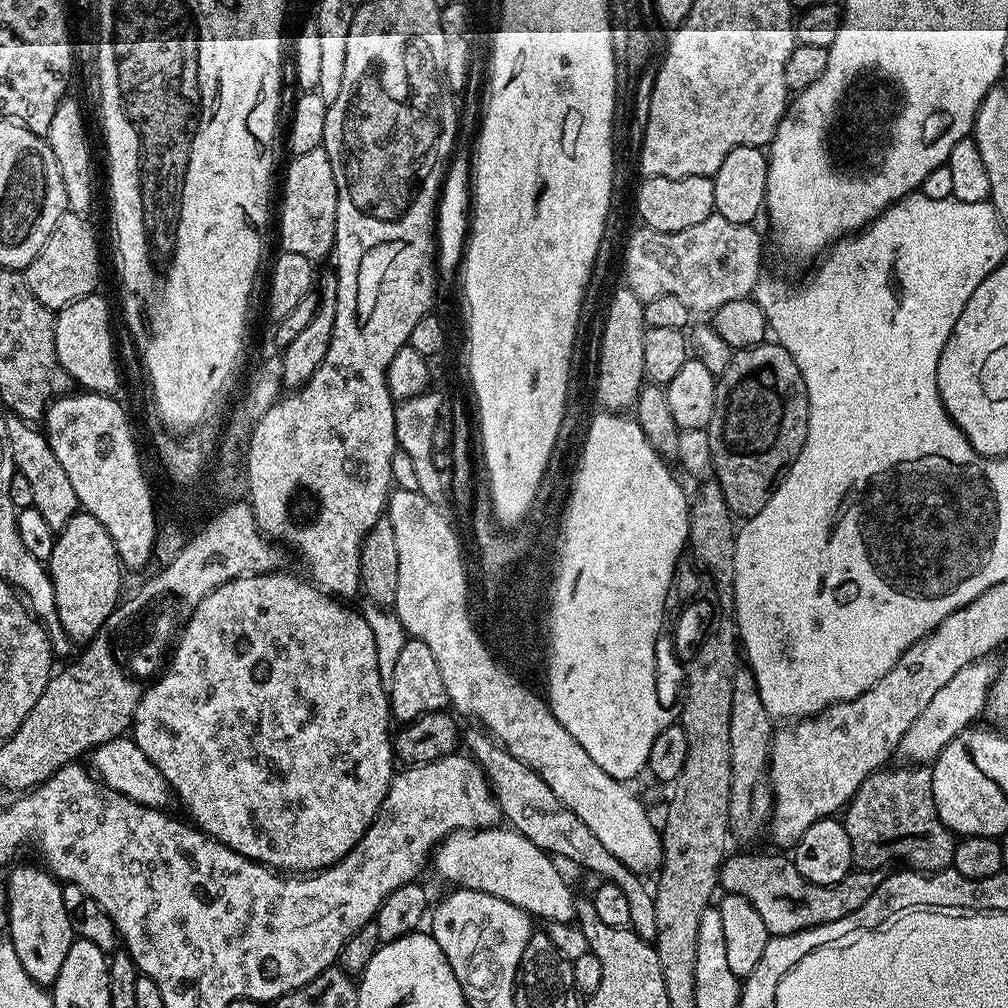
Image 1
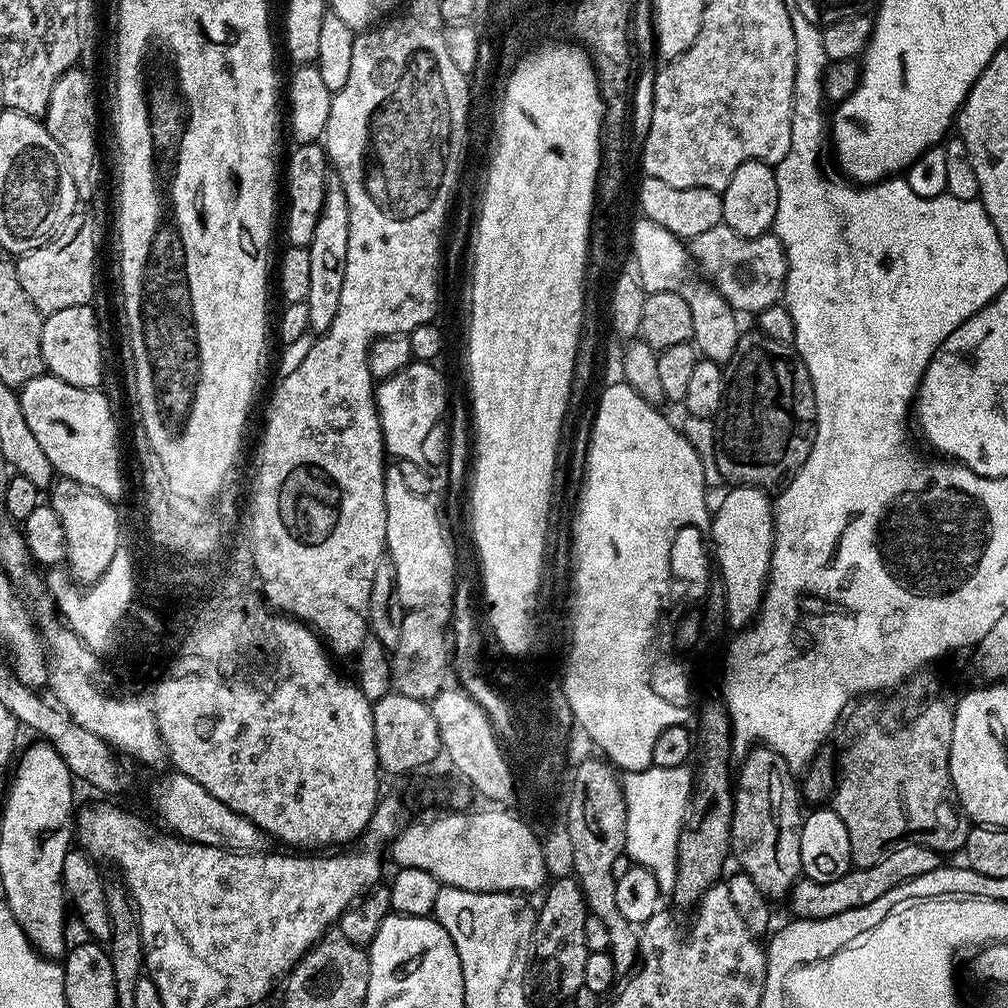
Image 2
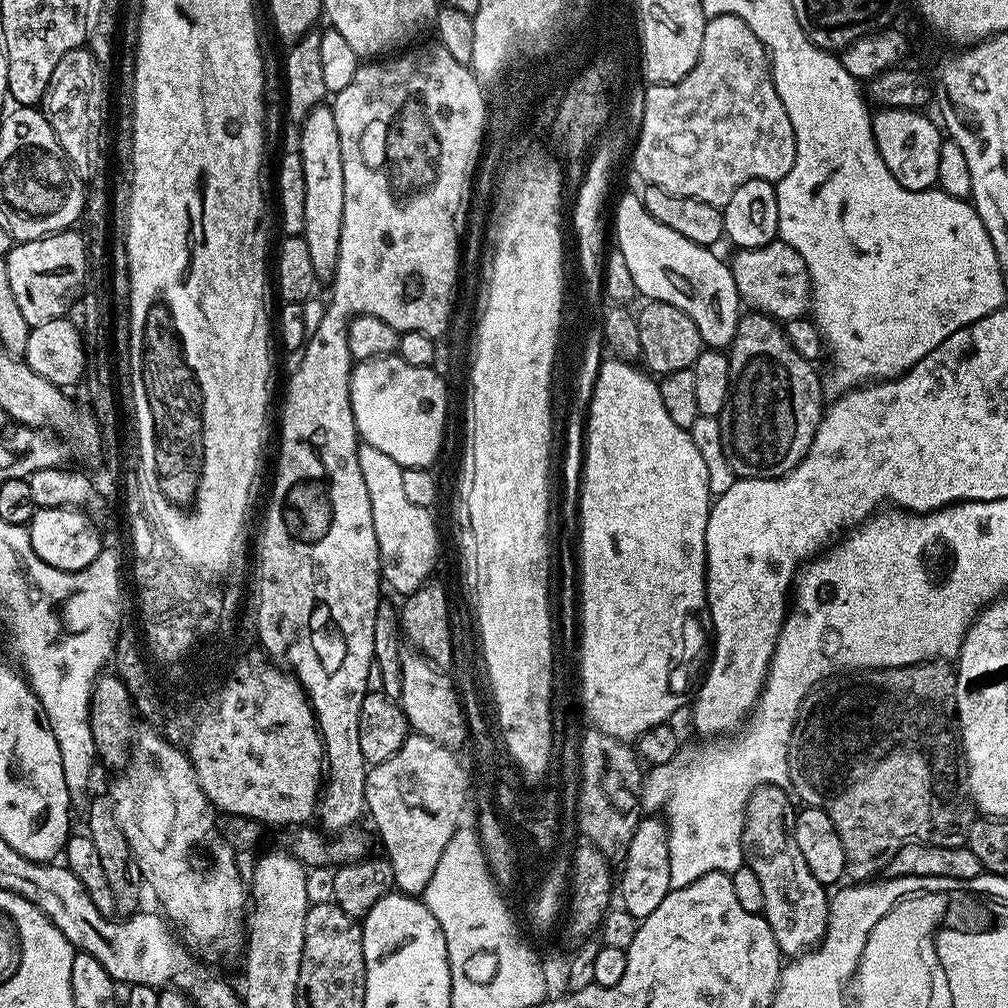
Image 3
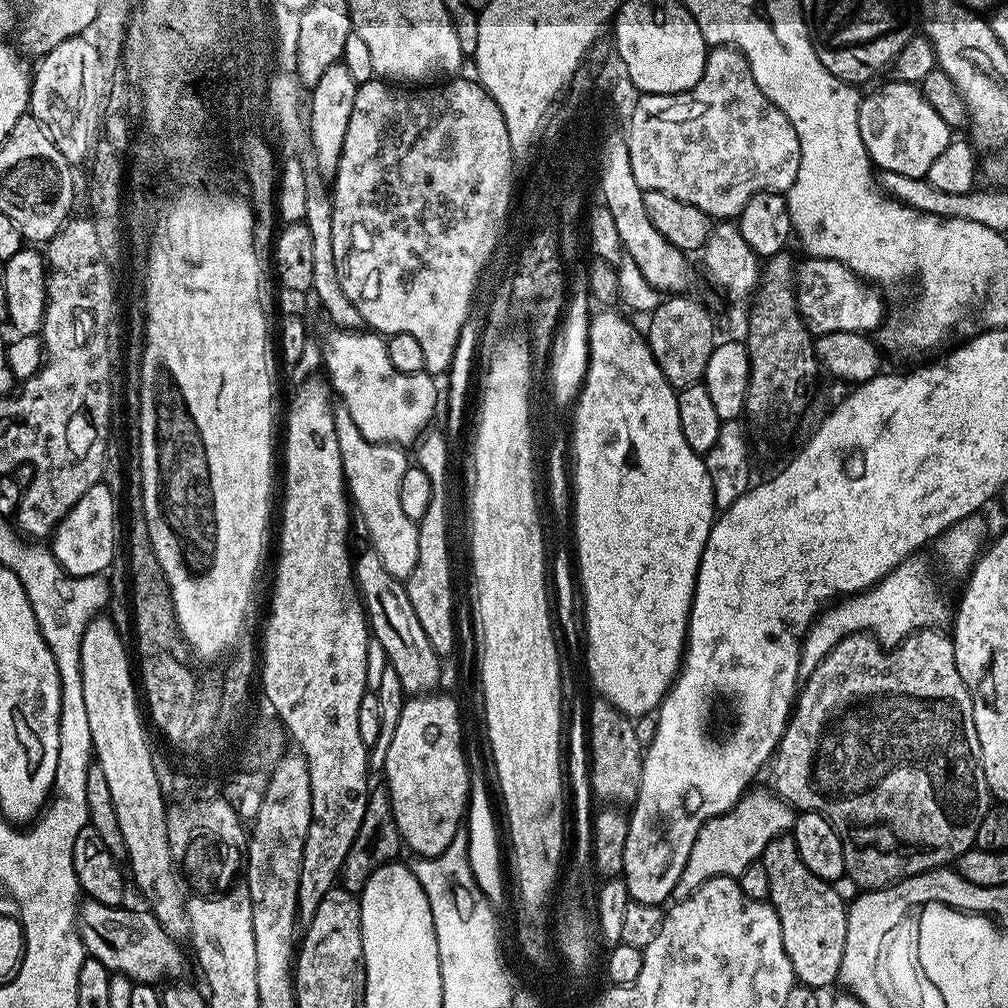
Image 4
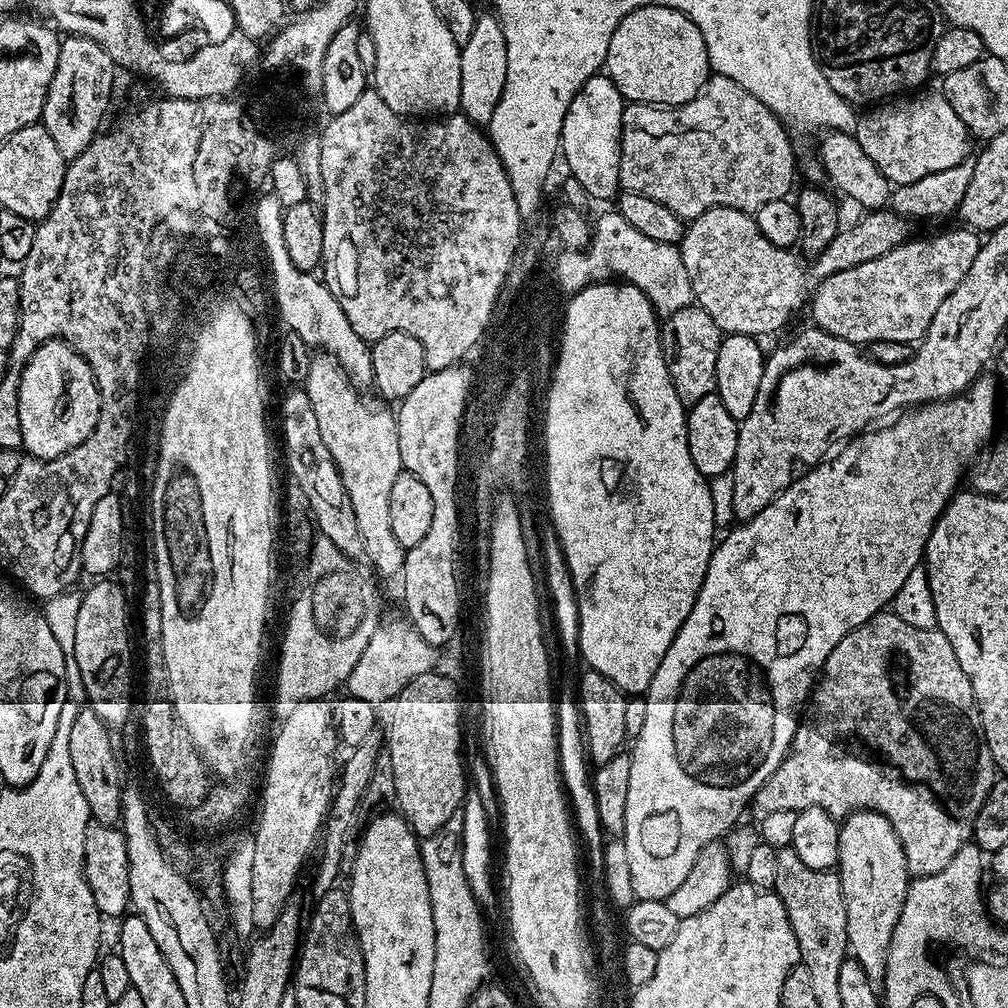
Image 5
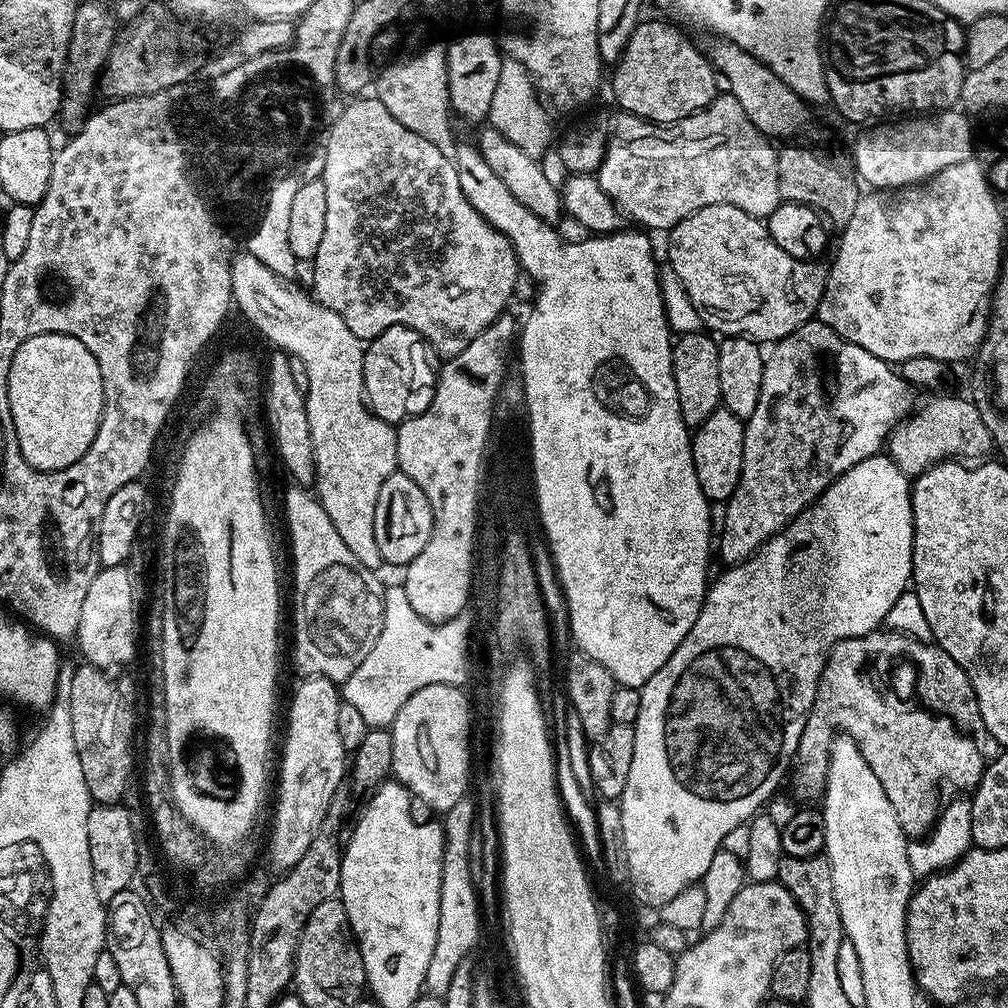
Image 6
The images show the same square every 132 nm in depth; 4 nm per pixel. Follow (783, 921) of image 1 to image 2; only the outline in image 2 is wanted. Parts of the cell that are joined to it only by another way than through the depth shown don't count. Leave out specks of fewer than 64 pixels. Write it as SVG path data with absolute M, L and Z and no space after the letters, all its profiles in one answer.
M899 843L874 866L853 866L849 872L842 874L842 878L834 878L834 882L814 882L807 878L797 880L790 893L793 912L791 915L798 920L817 920L834 918L834 914L843 914L846 910L870 908L874 902L878 902L878 898L882 898L882 894L922 874L930 874L941 866L941 853L935 852L930 846Z

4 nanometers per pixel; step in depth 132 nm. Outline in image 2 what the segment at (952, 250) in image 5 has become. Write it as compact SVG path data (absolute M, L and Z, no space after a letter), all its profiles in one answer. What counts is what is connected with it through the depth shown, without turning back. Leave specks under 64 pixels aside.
M722 223L714 226L714 230L706 230L706 234L695 236L690 241L690 255L698 268L705 272L703 275L737 313L759 314L781 303L788 263L782 242L774 234L743 236Z

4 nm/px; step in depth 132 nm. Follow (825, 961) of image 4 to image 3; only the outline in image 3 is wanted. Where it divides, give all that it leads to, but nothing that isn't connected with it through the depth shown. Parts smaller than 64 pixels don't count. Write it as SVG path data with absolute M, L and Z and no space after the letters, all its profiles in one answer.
M765 784L753 796L748 806L748 821L744 825L744 859L747 868L754 870L758 882L762 885L762 894L766 898L762 915L770 922L770 930L774 930L774 942L778 942L785 957L803 958L817 951L825 941L830 892L826 885L818 882L818 878L814 878L814 874L810 874L810 866L806 866L806 858L802 858L802 850L798 850L796 833L798 804L795 804L788 794L785 789L774 784Z

